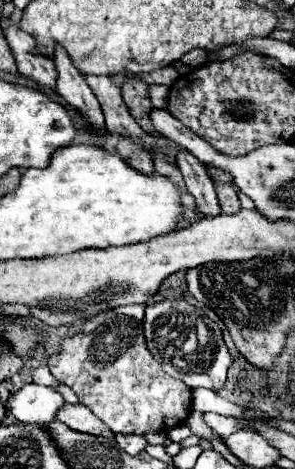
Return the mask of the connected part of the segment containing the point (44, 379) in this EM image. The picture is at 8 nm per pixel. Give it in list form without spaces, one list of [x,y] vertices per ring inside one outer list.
[[[39,365],[39,367],[33,371],[33,381],[39,383],[39,385],[51,385],[51,387],[61,385],[61,381],[57,381],[57,379],[51,375],[51,371],[49,371],[47,365]]]

